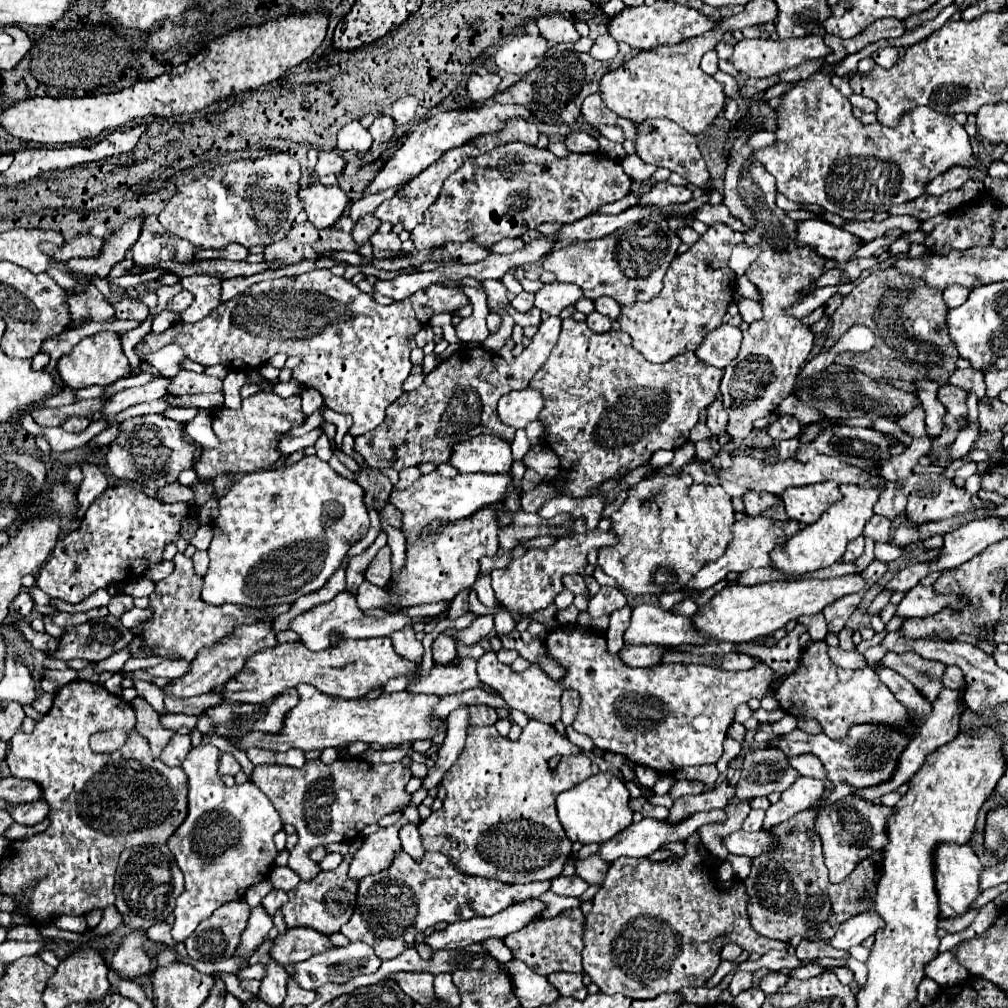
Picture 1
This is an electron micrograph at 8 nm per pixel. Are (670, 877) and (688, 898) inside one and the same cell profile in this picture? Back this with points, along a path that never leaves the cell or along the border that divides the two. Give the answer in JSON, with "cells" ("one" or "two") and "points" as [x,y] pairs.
{"cells":"one","points":[[675,890]]}

